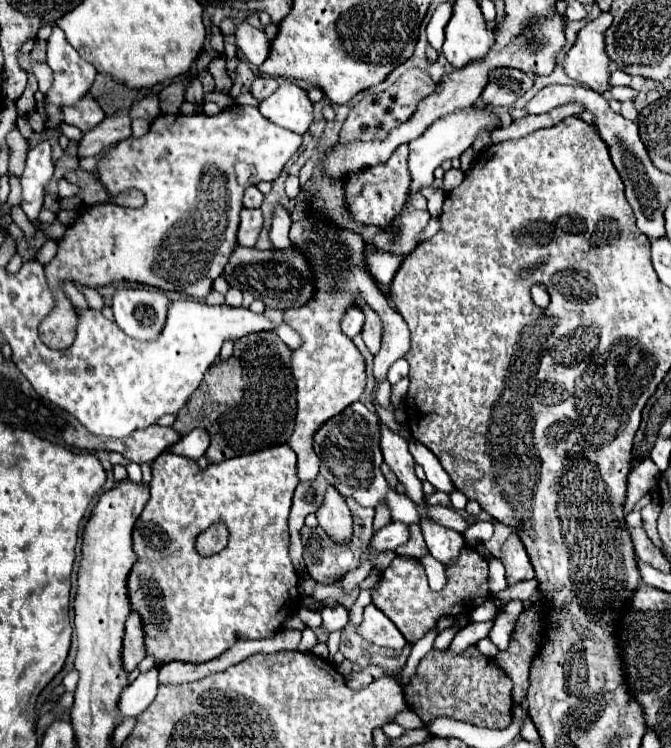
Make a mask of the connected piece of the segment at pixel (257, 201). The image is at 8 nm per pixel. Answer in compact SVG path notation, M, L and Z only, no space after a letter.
M256 186L246 188L246 194L244 194L244 206L246 208L260 208L262 200L264 200L264 196L262 196L262 192Z

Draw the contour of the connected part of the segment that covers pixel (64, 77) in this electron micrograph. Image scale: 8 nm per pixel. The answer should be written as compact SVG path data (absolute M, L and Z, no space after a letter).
M54 26L48 38L48 66L54 72L54 84L46 100L58 106L78 102L78 98L82 98L90 90L98 74L90 62L82 60L80 54L76 54L58 26Z

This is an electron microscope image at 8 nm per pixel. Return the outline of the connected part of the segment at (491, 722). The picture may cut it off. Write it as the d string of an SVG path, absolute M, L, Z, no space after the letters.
M468 646L460 654L452 650L430 650L420 660L416 674L402 684L402 692L408 708L424 722L448 716L494 730L504 730L512 722L512 680L494 658L480 654L476 646Z

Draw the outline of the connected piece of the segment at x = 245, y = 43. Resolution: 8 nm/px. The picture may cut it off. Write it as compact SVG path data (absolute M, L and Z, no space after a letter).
M242 22L238 26L236 44L244 52L248 62L254 64L254 66L260 66L270 52L270 40L264 34L264 30L258 30L258 28L250 26L248 22Z

